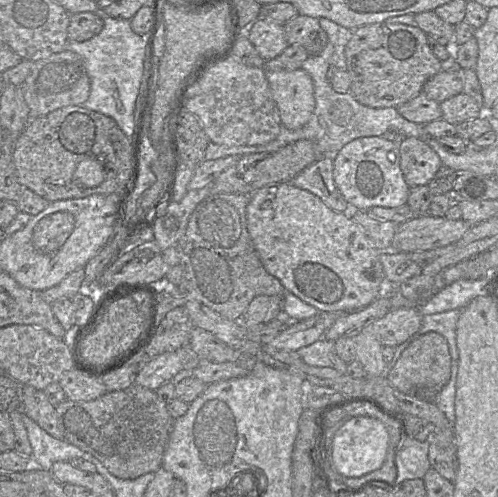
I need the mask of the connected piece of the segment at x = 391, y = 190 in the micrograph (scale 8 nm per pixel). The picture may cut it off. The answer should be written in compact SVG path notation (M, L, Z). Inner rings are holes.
M381 136L357 138L332 156L335 185L351 210L368 211L373 207L396 208L406 205L410 187L400 169L399 142Z

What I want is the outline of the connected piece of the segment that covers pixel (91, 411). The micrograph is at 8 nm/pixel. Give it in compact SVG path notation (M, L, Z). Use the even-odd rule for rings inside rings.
M133 384L91 401L64 400L56 407L64 440L90 453L120 479L136 479L162 467L173 419L156 391Z

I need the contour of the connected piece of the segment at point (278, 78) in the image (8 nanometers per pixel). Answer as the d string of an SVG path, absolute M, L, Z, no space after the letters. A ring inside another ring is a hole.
M302 68L266 72L281 125L290 130L303 127L315 108L311 76Z

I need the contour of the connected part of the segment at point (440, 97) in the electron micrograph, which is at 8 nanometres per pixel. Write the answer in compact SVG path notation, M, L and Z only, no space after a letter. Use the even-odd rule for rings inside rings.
M462 69L442 70L425 82L422 93L428 99L441 103L462 93L463 87Z

